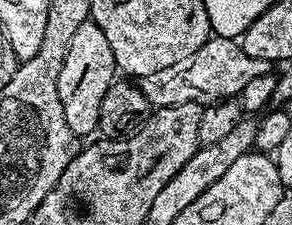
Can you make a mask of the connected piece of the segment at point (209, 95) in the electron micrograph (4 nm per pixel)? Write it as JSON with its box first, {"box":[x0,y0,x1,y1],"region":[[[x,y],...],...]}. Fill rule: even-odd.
{"box":[140,35,271,108],"region":[[[211,35],[204,46],[200,46],[196,54],[188,54],[184,62],[176,62],[176,66],[168,66],[168,70],[141,77],[140,87],[151,105],[158,108],[184,102],[196,102],[205,106],[216,100],[237,97],[247,82],[252,82],[252,78],[260,78],[260,74],[271,71],[271,68],[271,61],[248,58],[237,39],[229,40],[223,36]]]}

